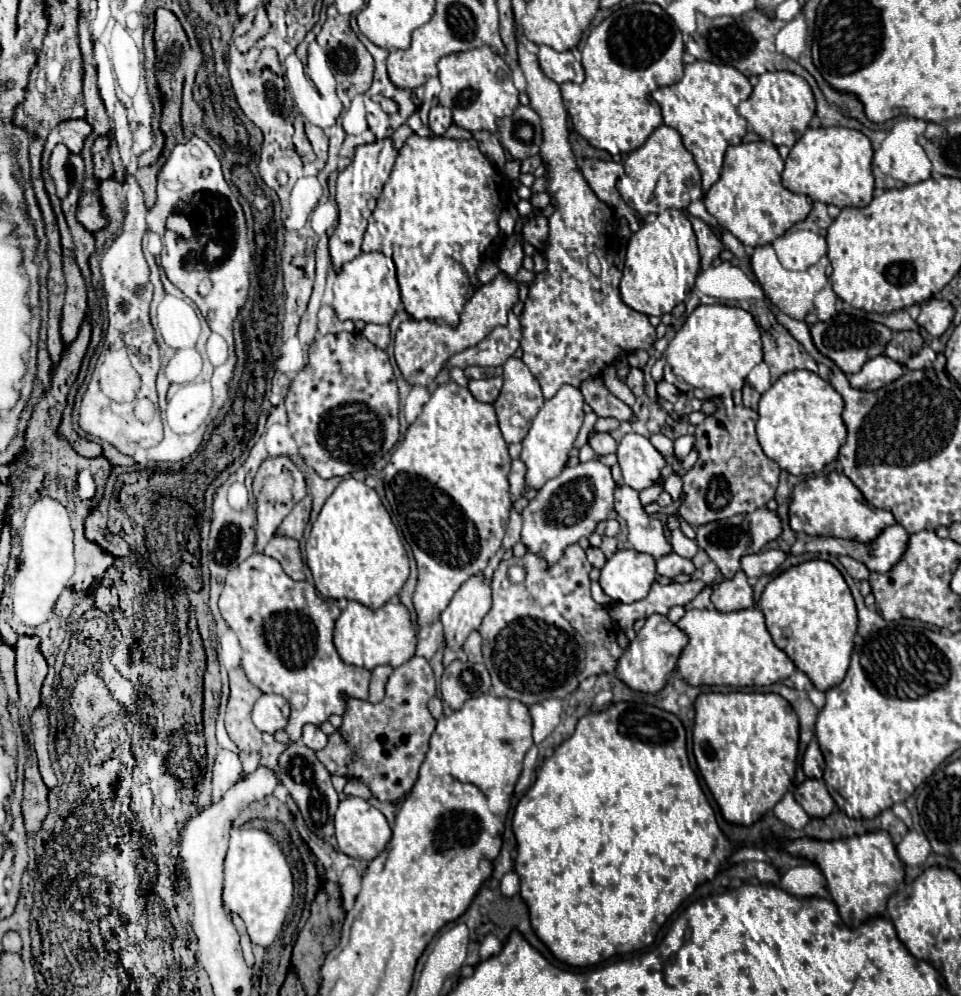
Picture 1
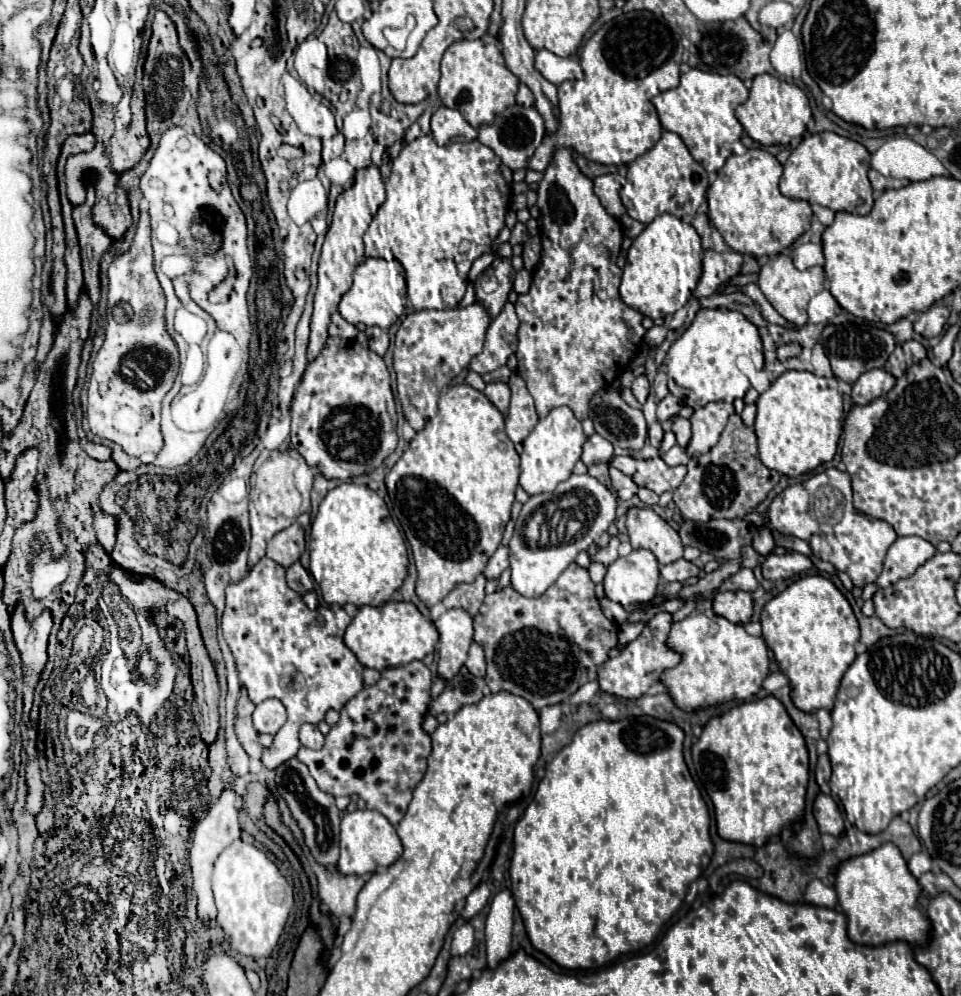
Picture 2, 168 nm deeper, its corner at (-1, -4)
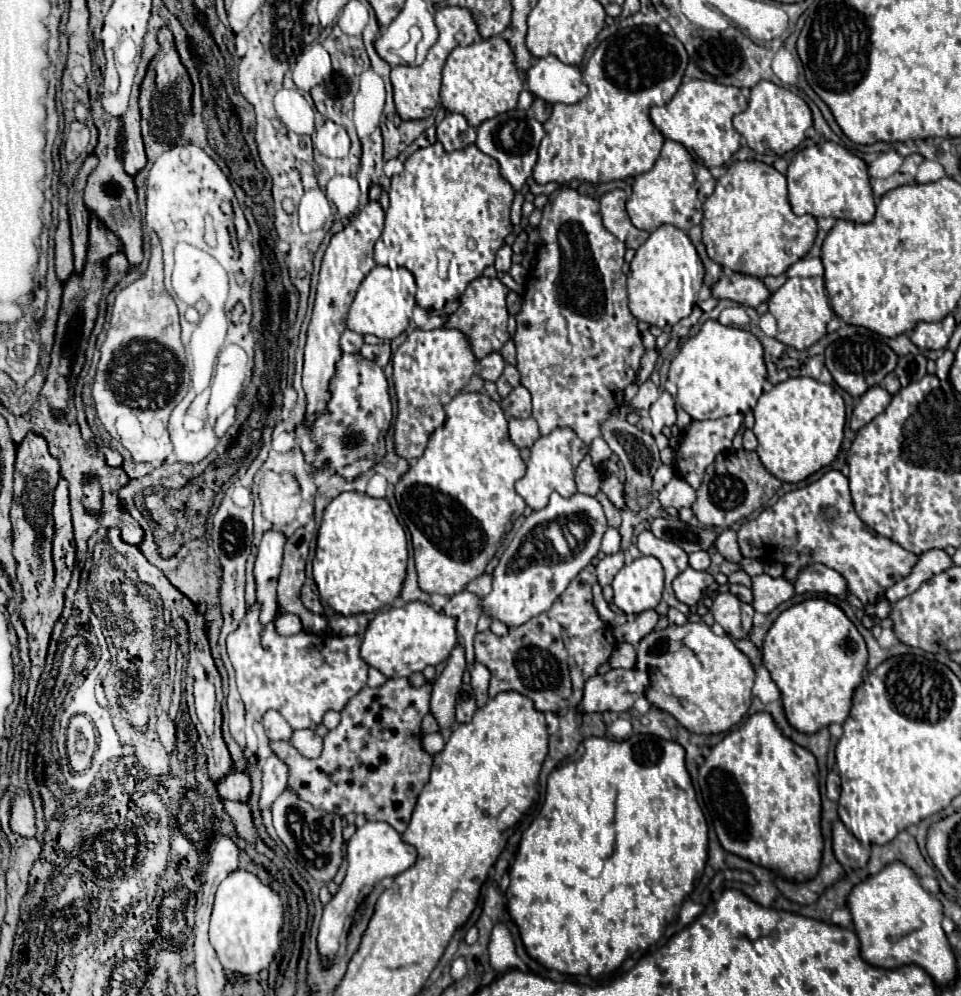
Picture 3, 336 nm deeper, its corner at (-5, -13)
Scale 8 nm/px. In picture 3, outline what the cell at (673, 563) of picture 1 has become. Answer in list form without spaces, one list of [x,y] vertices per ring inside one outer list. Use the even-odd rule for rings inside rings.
[[[693,568],[683,570],[675,580],[673,580],[673,590],[679,602],[685,602],[687,606],[693,606],[699,602],[701,594],[705,588],[713,584],[713,576],[707,572],[697,572]]]

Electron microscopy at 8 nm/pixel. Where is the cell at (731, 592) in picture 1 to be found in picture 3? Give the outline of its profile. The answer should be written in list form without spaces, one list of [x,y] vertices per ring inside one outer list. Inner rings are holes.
[[[723,592],[715,598],[711,612],[715,616],[715,622],[721,624],[723,630],[731,638],[741,640],[741,638],[749,636],[749,632],[753,628],[753,614],[755,614],[751,604],[741,602],[737,596],[733,596],[729,592]]]

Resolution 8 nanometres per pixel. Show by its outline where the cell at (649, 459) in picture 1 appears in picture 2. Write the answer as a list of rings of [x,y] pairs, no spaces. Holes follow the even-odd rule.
[[[615,457],[611,465],[633,477],[639,487],[647,487],[657,495],[665,491],[675,491],[687,473],[685,465],[669,467],[661,457],[653,457],[647,461],[637,461],[633,457]]]

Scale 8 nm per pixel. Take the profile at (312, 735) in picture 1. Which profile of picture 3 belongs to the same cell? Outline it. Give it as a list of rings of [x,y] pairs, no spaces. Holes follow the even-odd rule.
[[[295,730],[291,736],[291,744],[297,748],[299,754],[307,758],[319,758],[323,740],[317,736],[315,730]]]

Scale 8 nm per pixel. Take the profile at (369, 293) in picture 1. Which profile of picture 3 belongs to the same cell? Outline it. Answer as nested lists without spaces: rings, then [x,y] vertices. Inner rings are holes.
[[[375,266],[361,282],[355,300],[347,316],[347,328],[357,334],[373,334],[381,340],[393,340],[409,326],[411,312],[416,307],[417,286],[413,274],[406,268],[391,270],[387,266]]]

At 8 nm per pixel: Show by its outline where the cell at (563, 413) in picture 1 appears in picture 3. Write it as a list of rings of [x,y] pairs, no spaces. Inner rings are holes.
[[[555,428],[551,434],[541,436],[531,446],[531,456],[527,460],[527,474],[517,482],[517,494],[533,510],[545,508],[551,492],[559,492],[561,496],[573,496],[577,492],[575,470],[579,462],[587,456],[587,452],[589,452],[589,446],[571,428]]]

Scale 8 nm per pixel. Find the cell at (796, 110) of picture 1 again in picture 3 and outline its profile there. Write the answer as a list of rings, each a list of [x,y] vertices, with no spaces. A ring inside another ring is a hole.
[[[759,82],[751,88],[749,108],[733,118],[733,126],[747,140],[751,150],[759,154],[775,152],[777,156],[783,156],[805,140],[805,132],[809,126],[813,126],[813,118],[807,102],[795,92],[783,86],[775,86],[773,82]]]

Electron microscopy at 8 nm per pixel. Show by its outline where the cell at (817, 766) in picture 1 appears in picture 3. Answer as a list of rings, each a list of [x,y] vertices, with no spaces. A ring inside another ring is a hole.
[[[831,770],[826,779],[826,796],[831,801],[838,801],[840,796],[840,777],[839,774]]]

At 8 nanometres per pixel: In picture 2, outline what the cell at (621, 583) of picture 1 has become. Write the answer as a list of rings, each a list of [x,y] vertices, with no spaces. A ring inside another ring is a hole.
[[[635,549],[609,565],[603,587],[611,601],[627,607],[631,603],[651,601],[657,595],[657,583],[657,559],[647,549]]]

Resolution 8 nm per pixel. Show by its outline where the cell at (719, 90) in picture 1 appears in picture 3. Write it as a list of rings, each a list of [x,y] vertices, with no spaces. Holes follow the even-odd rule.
[[[689,80],[679,86],[677,94],[665,106],[651,108],[651,120],[665,138],[683,144],[693,158],[703,166],[713,168],[729,162],[741,148],[741,134],[733,128],[731,120],[745,108],[747,100],[739,88],[709,80]]]

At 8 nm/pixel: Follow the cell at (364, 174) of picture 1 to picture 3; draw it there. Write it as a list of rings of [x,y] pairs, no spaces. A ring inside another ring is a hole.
[[[369,200],[355,216],[349,218],[345,228],[337,234],[333,234],[319,272],[319,284],[317,284],[317,298],[313,306],[313,316],[307,330],[307,344],[305,344],[305,368],[303,368],[303,390],[307,394],[307,422],[315,420],[315,414],[325,408],[325,402],[329,400],[329,380],[335,374],[335,362],[341,356],[339,348],[339,336],[345,330],[345,320],[349,306],[355,298],[355,292],[361,284],[361,280],[369,274],[369,270],[375,266],[373,260],[373,244],[381,236],[383,230],[383,218],[385,212],[377,200]]]

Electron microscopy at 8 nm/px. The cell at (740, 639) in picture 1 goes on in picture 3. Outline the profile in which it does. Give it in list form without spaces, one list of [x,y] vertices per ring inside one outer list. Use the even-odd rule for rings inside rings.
[[[687,622],[687,624],[683,624],[683,626],[667,626],[665,630],[649,632],[649,634],[637,644],[637,654],[639,654],[639,658],[637,658],[637,664],[635,664],[635,666],[637,666],[639,670],[645,670],[645,672],[651,674],[651,686],[649,686],[649,690],[647,690],[649,702],[651,702],[653,706],[669,712],[671,716],[675,716],[677,722],[683,724],[689,732],[697,732],[697,734],[719,734],[719,732],[727,732],[731,726],[735,726],[735,724],[747,714],[747,710],[749,710],[749,706],[751,706],[751,698],[753,698],[751,688],[753,688],[753,682],[755,682],[755,668],[753,668],[751,660],[747,658],[747,654],[743,654],[743,652],[735,646],[735,640],[731,640],[727,634],[725,634],[725,636],[713,634],[711,626],[707,626],[705,622],[697,622],[697,624]]]

